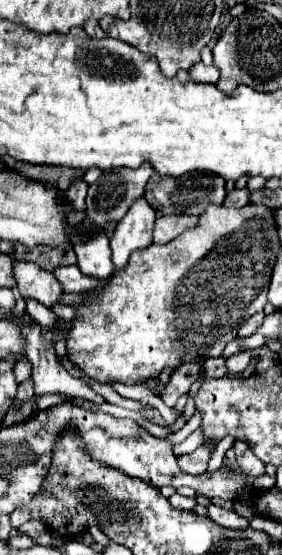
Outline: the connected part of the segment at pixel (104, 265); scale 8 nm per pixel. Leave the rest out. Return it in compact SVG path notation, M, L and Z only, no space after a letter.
M93 232L87 236L83 244L75 244L77 266L85 276L93 276L97 280L107 280L115 266L111 262L111 248L109 238L103 232Z

